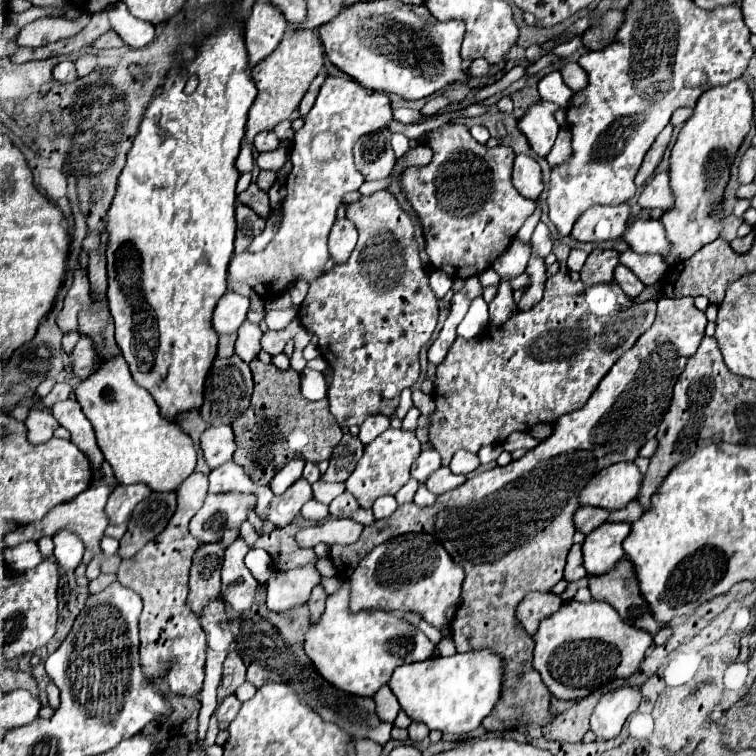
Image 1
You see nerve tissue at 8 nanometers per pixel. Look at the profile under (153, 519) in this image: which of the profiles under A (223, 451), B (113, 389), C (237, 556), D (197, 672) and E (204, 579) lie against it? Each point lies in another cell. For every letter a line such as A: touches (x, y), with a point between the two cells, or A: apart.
A: apart
B: touches (162, 491)
C: apart
D: touches (158, 533)
E: apart

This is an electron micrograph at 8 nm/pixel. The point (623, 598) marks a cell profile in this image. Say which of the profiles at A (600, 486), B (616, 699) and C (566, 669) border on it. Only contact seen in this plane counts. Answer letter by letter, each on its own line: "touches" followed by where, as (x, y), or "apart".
A: apart
B: apart
C: touches (621, 617)

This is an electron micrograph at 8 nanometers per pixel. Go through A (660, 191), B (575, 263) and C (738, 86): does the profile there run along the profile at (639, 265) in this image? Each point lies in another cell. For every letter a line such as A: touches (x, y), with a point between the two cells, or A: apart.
A: apart
B: apart
C: touches (664, 262)

